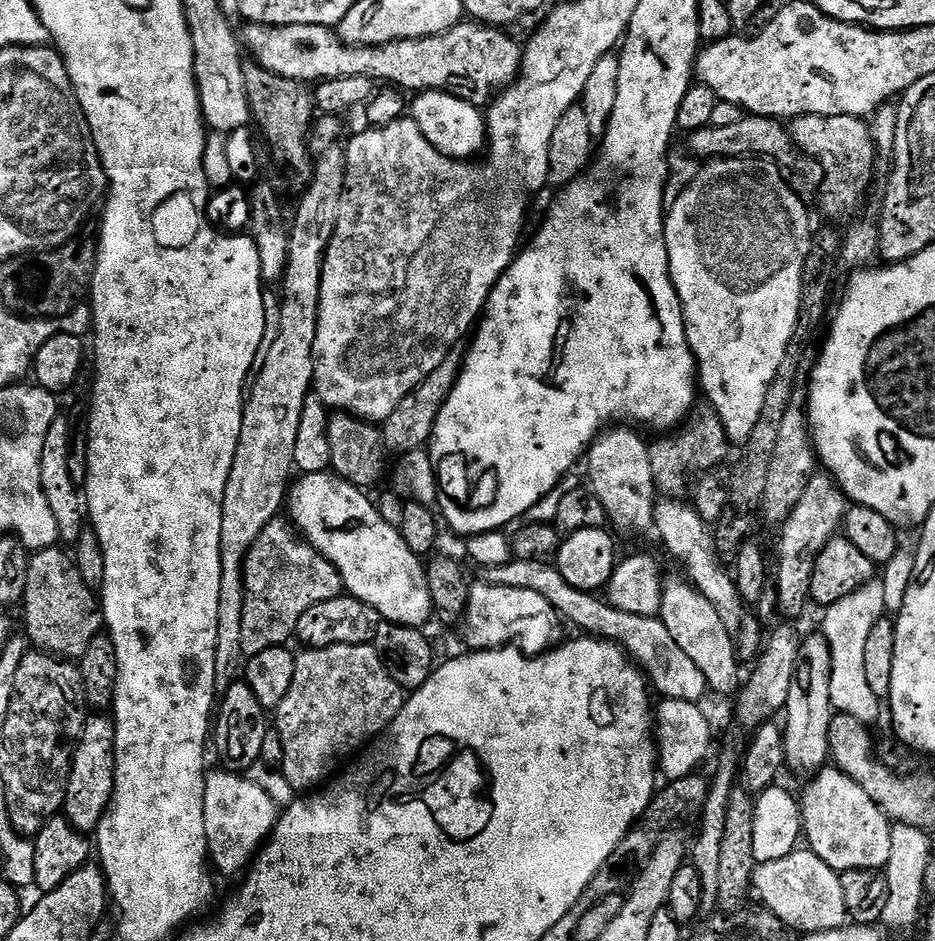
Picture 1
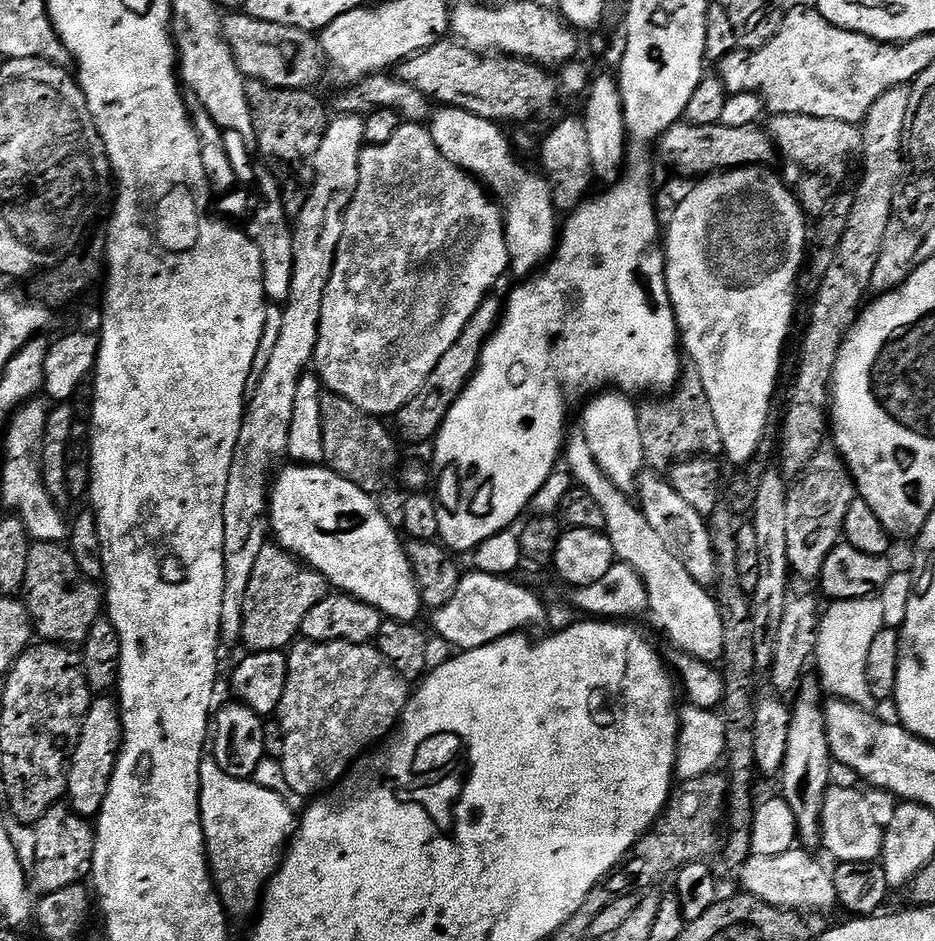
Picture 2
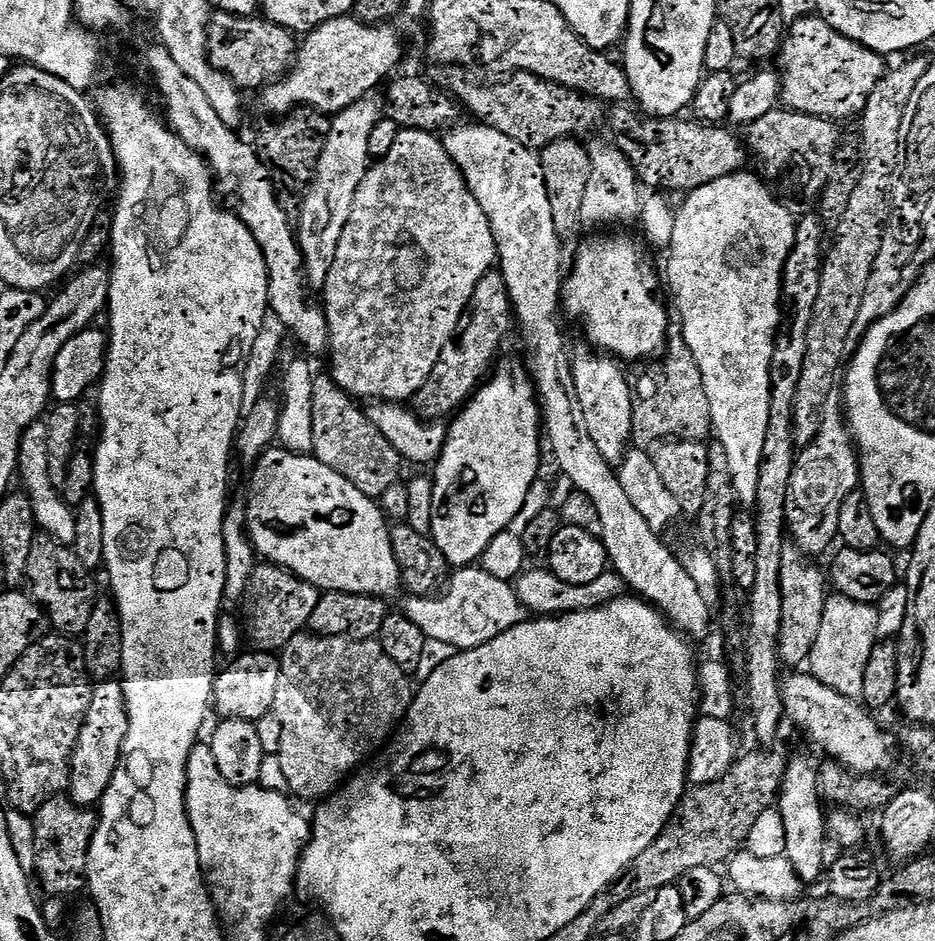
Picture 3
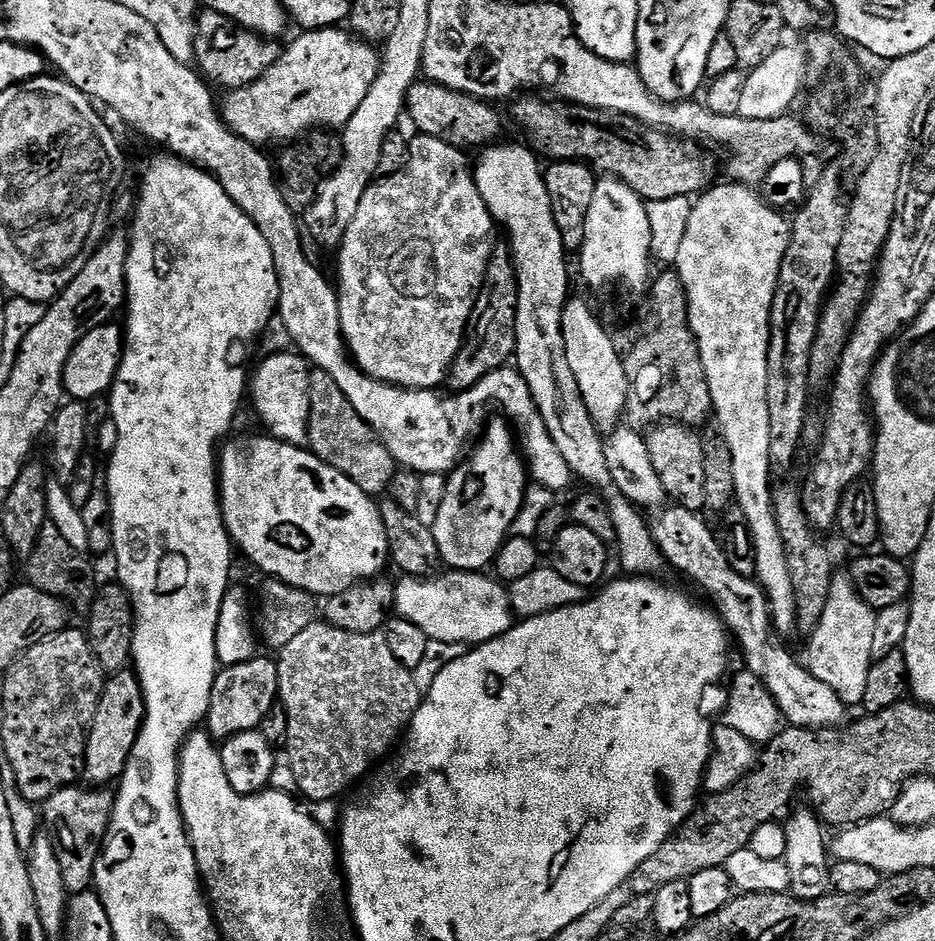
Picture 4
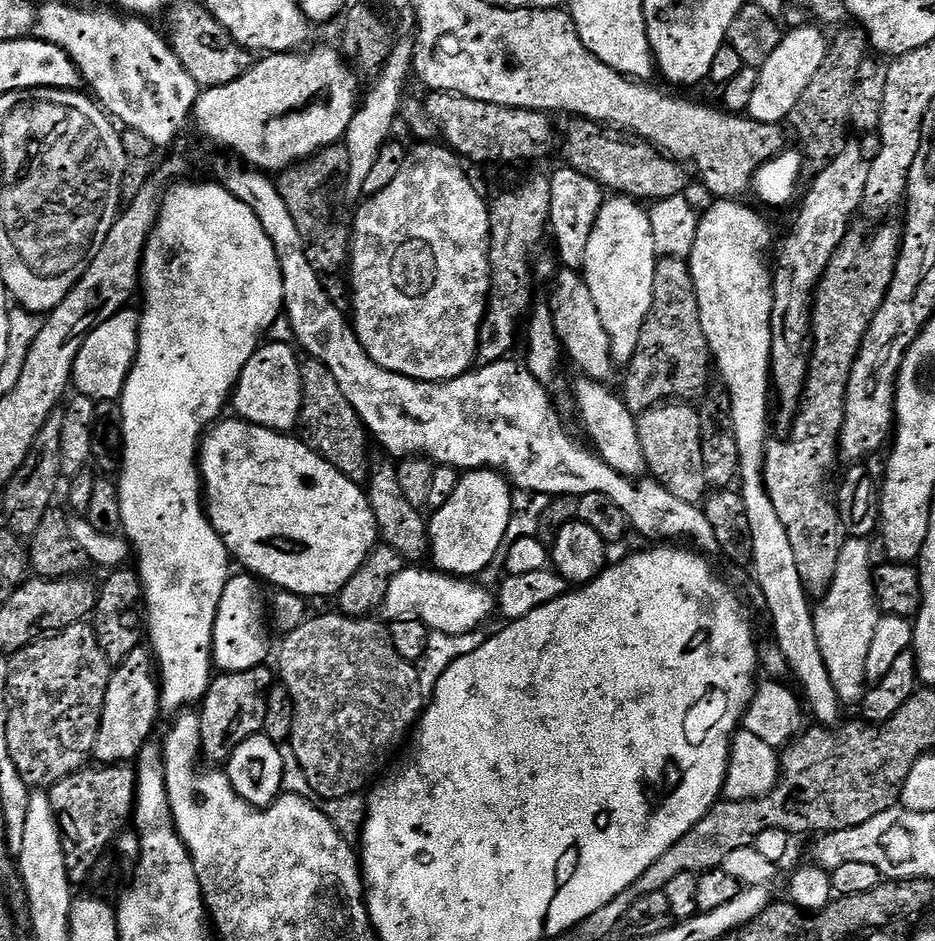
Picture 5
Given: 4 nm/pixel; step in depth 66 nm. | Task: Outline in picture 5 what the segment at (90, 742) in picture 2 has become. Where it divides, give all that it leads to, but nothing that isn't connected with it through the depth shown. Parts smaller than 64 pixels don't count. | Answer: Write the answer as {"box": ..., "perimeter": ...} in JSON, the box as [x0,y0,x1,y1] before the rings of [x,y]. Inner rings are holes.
{"box":[92,646,162,765],"perimeter":[[[144,646],[134,649],[122,663],[115,665],[106,690],[98,738],[92,751],[93,757],[101,765],[135,761],[144,745],[153,739],[152,731],[156,728],[156,719],[162,716],[157,676],[154,657]]]}

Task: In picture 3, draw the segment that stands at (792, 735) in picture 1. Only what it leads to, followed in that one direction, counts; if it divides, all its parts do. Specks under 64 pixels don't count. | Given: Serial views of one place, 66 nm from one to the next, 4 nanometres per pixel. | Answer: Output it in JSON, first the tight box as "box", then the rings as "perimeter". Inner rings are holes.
{"box":[778,756,826,884],"perimeter":[[[808,756],[791,757],[788,769],[784,772],[784,781],[780,787],[778,809],[786,828],[786,848],[784,856],[793,864],[797,876],[804,884],[823,877],[826,870],[824,854],[824,836],[826,840],[826,809],[820,790],[820,773],[818,764]],[[825,862],[825,864],[824,864]]]}

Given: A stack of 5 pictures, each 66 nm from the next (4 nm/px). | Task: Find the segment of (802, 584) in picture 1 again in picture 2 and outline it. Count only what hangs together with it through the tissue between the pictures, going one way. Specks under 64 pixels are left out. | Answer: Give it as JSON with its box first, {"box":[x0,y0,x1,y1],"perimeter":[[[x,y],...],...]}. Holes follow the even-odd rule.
{"box":[786,446,857,581],"perimeter":[[[825,446],[810,458],[806,470],[795,477],[794,483],[788,490],[786,502],[786,554],[790,560],[791,575],[800,580],[819,581],[820,571],[837,544],[841,543],[844,535],[844,523],[846,522],[846,510],[850,510],[852,501],[857,499],[856,484],[852,481],[852,475],[844,464],[844,459],[836,451],[835,447]]]}

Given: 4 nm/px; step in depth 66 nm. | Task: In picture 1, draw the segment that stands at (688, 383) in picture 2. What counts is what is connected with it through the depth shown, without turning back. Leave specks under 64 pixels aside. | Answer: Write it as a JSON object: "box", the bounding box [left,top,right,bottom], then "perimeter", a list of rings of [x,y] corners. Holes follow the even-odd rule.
{"box":[648,414,730,501],"perimeter":[[[715,414],[707,415],[693,415],[679,430],[661,435],[664,436],[661,440],[651,441],[648,444],[654,482],[661,497],[683,501],[689,495],[694,478],[716,470],[716,467],[727,458],[730,441],[720,417]]]}

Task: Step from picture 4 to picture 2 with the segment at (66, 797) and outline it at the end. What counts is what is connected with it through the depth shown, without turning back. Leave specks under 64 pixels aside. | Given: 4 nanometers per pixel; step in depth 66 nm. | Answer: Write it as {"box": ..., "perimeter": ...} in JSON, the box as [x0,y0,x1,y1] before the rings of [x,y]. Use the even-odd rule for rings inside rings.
{"box":[30,802,96,893],"perimeter":[[[61,802],[46,810],[46,814],[42,814],[42,818],[34,827],[36,853],[30,880],[37,893],[66,890],[91,877],[96,829],[85,817],[79,816],[67,803]]]}

